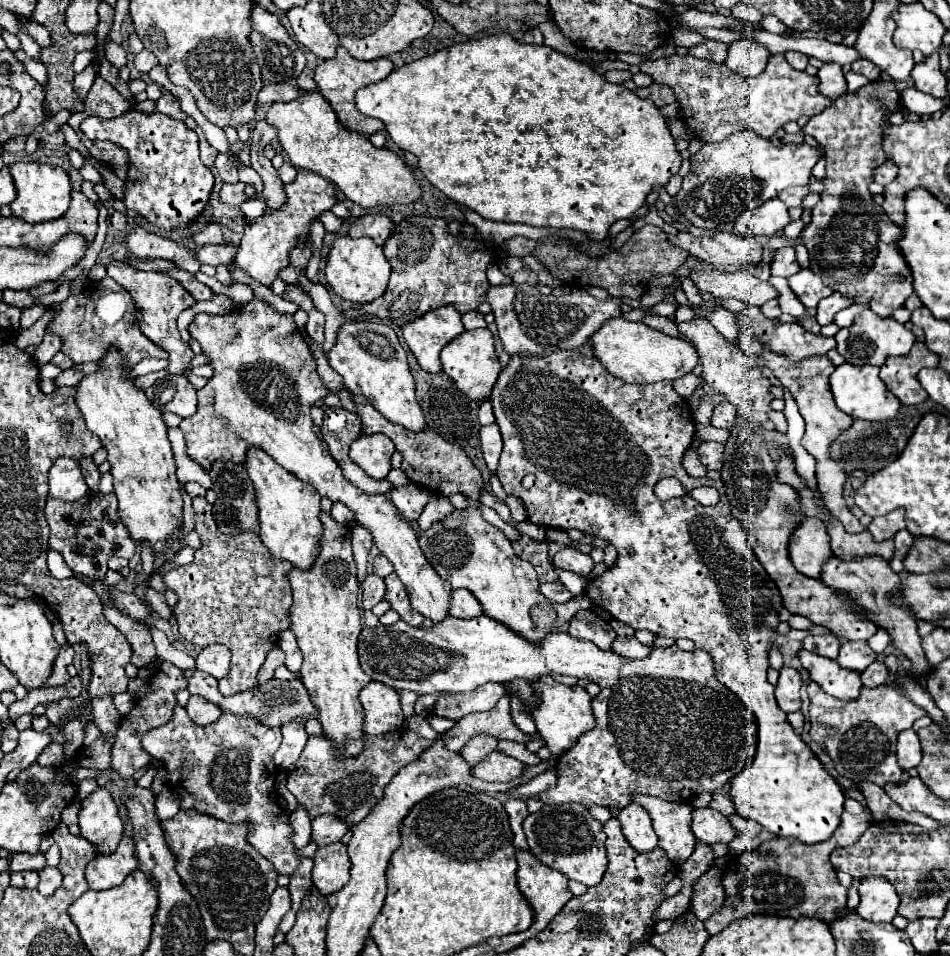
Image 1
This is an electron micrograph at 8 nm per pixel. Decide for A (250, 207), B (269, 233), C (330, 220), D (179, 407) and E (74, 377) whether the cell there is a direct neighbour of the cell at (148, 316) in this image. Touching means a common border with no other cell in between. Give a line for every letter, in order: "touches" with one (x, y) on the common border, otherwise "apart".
A: apart
B: apart
C: apart
D: touches (175, 374)
E: apart

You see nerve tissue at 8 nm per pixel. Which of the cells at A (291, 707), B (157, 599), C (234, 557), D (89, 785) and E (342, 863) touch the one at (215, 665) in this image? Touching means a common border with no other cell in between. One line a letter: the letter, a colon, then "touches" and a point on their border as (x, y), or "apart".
A: touches (207, 673)
B: apart
C: touches (230, 656)
D: apart
E: apart

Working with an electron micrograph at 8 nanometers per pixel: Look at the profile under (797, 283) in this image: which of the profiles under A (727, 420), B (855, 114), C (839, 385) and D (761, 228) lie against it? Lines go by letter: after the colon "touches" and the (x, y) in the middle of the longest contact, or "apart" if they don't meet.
A: apart
B: touches (821, 279)
C: apart
D: apart

